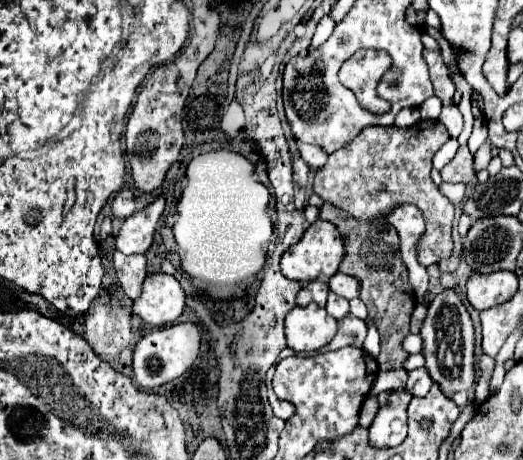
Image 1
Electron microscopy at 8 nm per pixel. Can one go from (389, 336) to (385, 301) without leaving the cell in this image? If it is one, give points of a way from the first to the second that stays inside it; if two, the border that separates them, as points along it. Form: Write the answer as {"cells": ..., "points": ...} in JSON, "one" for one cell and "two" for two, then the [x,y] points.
{"cells":"one","points":[[380,312]]}

